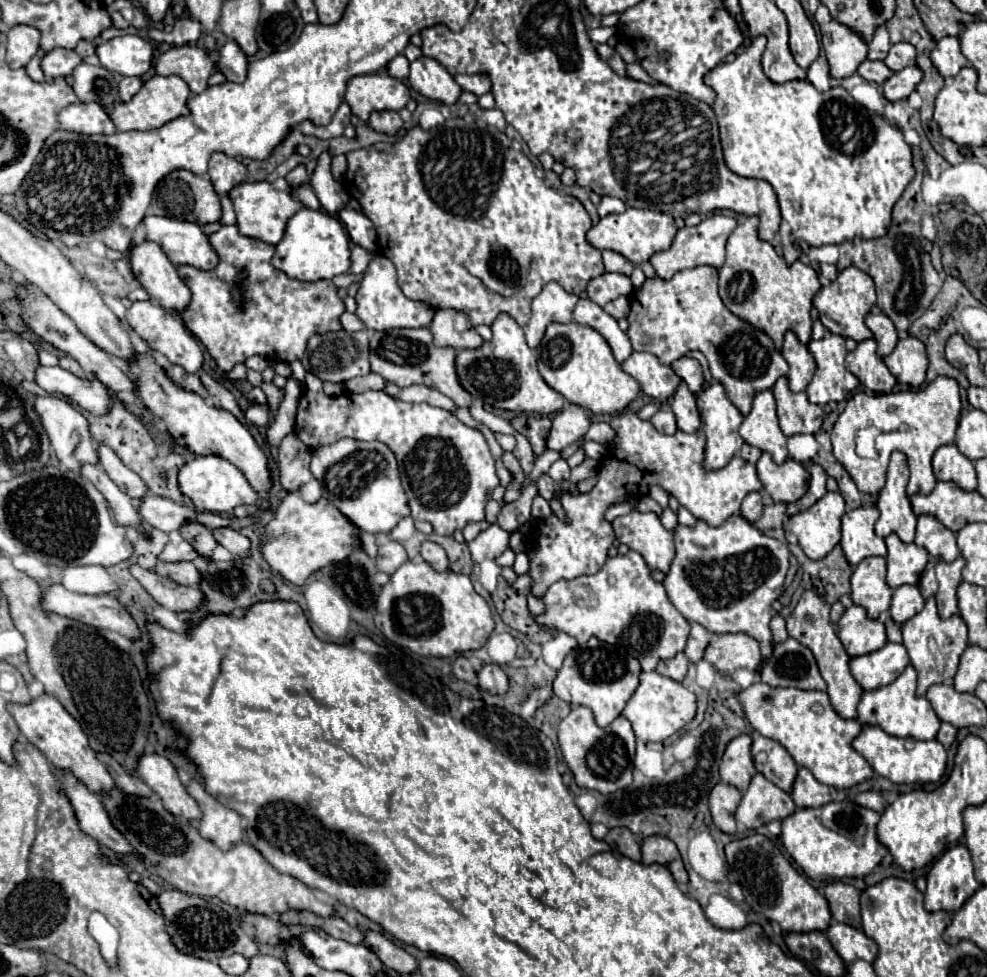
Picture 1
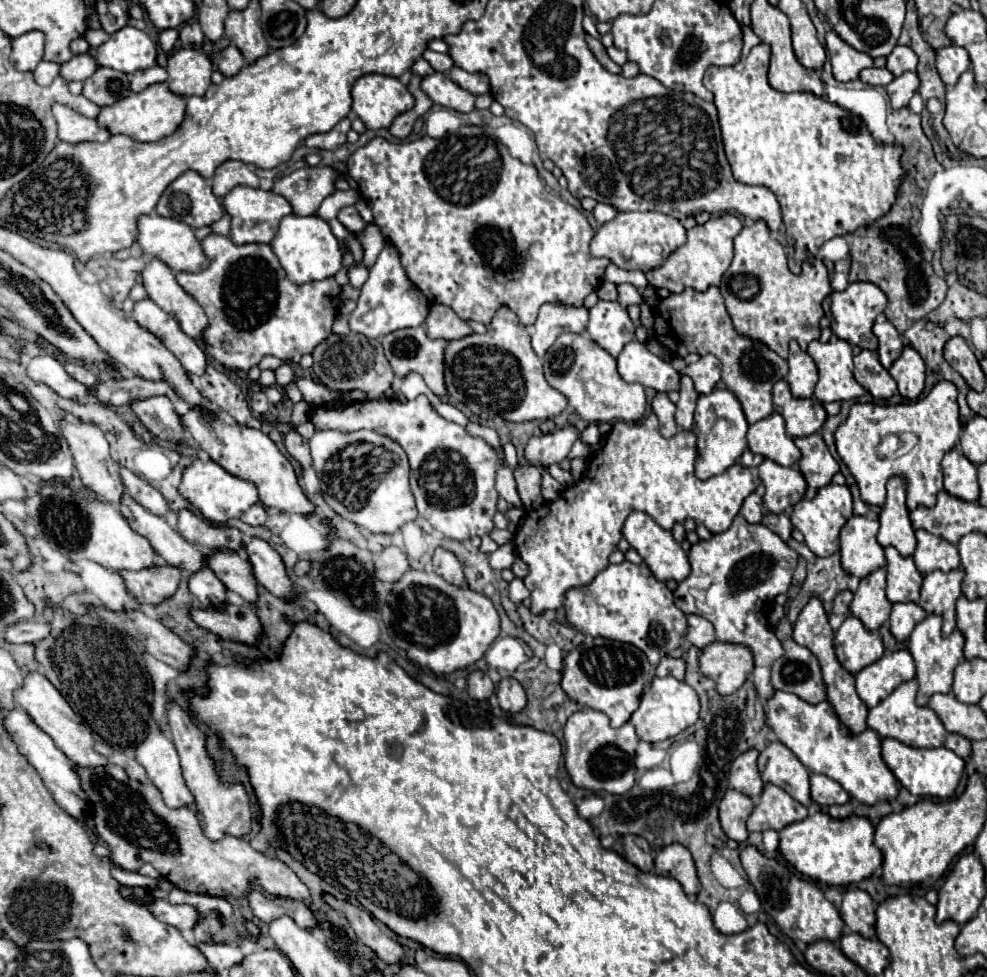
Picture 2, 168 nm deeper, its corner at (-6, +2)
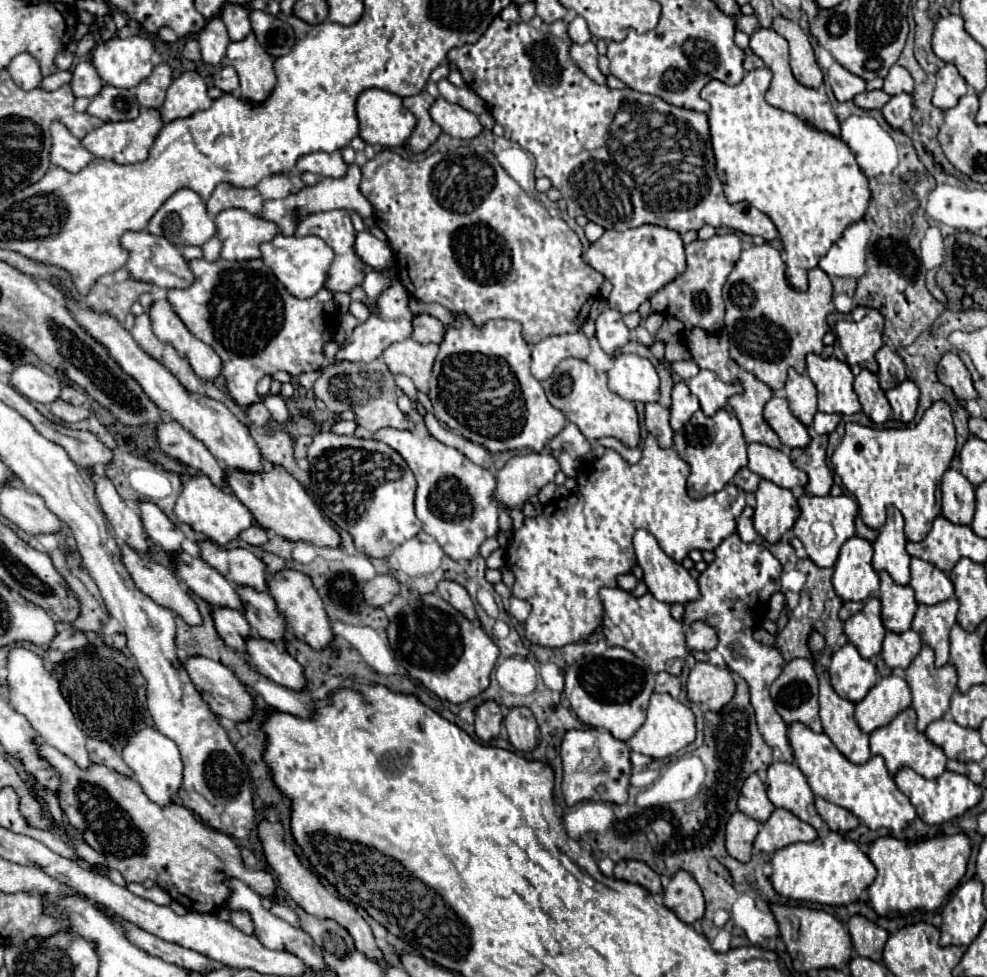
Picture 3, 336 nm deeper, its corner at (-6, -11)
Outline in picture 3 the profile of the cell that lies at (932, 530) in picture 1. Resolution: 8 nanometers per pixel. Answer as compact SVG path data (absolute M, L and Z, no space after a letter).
M912 557L910 569L912 569L910 587L914 589L918 603L934 605L954 597L954 583L950 581L948 573L942 573L936 565L930 565L930 561Z

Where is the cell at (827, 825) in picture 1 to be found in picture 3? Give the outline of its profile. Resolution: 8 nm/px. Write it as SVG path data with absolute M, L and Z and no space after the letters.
M828 831L818 835L810 843L792 843L778 849L772 857L772 885L774 889L796 901L820 903L820 905L848 905L856 901L864 889L872 885L876 867L860 847L844 839L840 833Z

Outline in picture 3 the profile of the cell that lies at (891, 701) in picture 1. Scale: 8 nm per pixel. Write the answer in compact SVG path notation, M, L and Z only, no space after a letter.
M912 707L900 711L888 725L878 727L870 733L870 751L872 755L882 755L886 761L888 771L894 775L900 767L910 767L916 773L920 773L926 779L934 779L940 777L946 769L946 753L942 753L942 749L938 745L934 745L924 733L916 731L916 713Z

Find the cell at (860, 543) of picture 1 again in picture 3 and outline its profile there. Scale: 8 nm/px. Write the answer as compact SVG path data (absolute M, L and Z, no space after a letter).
M854 535L838 555L832 585L844 601L866 601L878 595L880 577L872 567L872 543Z

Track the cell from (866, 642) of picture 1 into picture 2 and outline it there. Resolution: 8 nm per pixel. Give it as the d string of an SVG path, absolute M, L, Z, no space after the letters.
M848 616L842 622L834 638L834 648L840 664L850 674L858 674L884 654L880 634L868 632L856 616Z

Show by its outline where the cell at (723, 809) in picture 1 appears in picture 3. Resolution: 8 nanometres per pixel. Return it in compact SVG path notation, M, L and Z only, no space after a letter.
M736 811L732 813L730 821L726 823L726 849L728 853L746 863L750 861L750 855L752 855L752 841L756 837L756 833L760 831L762 823L758 823L756 819Z

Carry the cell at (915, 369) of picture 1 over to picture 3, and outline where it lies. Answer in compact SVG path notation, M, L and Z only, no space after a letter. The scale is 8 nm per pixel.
M906 379L902 381L902 385L896 385L894 389L886 391L886 397L892 405L894 417L908 423L914 419L916 415L916 407L918 407L918 397L920 397L920 389L914 385L914 381Z

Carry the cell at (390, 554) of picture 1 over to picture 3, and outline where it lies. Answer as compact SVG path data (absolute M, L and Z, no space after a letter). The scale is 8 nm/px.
M376 575L364 585L364 599L374 607L382 607L396 595L400 595L400 583L392 575Z

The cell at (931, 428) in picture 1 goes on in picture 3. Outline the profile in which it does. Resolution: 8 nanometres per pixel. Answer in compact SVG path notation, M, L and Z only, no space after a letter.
M936 401L920 419L920 423L902 427L902 429L874 429L864 427L858 423L846 423L846 435L842 443L836 447L832 455L832 467L840 475L844 487L856 497L860 505L862 521L872 527L880 529L886 521L886 509L890 505L898 507L906 521L906 539L908 541L922 541L936 517L936 491L942 481L944 471L950 467L952 457L956 453L956 433L952 423L950 405L946 401Z

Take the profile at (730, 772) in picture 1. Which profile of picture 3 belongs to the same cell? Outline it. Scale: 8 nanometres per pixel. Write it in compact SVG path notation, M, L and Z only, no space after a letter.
M752 773L750 777L746 777L746 781L740 789L738 809L760 823L766 821L770 817L770 813L774 811L774 805L766 797L766 787L764 787L762 779L758 777L758 773Z

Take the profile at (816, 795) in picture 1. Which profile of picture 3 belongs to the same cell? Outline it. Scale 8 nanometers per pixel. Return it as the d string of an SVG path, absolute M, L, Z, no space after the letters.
M816 797L816 811L832 831L850 831L858 825L858 819L848 809L842 809L822 797Z

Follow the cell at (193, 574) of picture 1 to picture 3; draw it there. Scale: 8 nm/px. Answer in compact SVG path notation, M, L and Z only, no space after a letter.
M212 607L212 619L224 643L234 651L244 653L244 639L252 633L252 627L244 619L244 613L230 607Z

